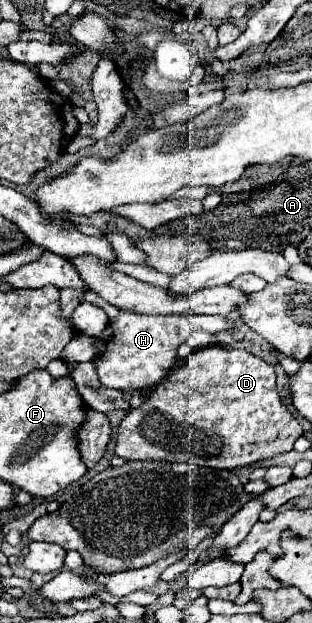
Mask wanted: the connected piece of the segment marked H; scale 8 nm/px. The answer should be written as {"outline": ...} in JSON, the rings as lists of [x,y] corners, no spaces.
{"outline":[[[120,310],[116,322],[108,324],[100,338],[96,338],[94,364],[104,386],[116,390],[142,390],[148,386],[156,386],[170,374],[176,364],[178,346],[186,342],[194,330],[218,334],[234,328],[238,328],[236,322],[220,316],[144,316]]]}

